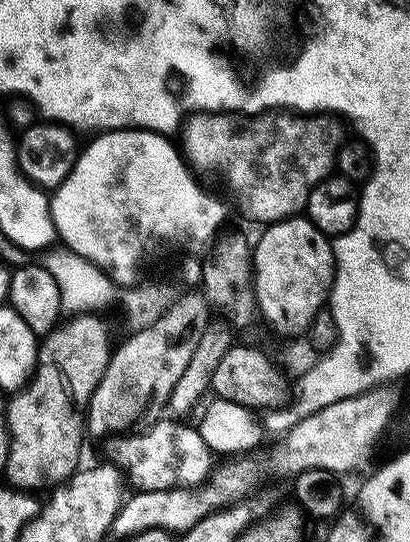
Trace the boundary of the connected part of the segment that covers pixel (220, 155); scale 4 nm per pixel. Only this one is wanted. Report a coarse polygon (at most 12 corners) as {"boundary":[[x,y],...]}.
{"boundary":[[270,110],[184,125],[262,225],[304,213],[334,171],[332,119]]}

